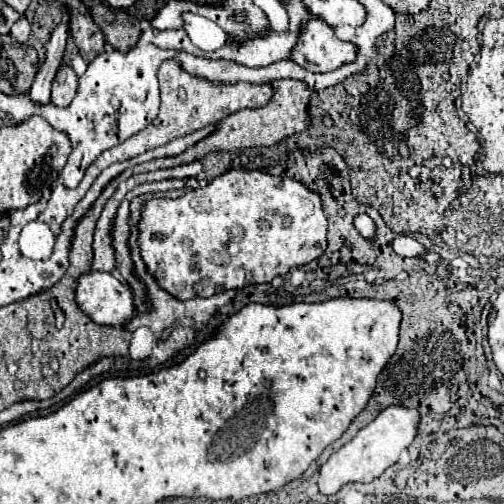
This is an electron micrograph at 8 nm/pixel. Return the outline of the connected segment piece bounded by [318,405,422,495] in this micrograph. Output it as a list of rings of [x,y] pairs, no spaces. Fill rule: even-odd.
[[[402,405],[386,407],[370,425],[366,425],[350,443],[332,453],[332,457],[320,467],[320,491],[324,495],[332,495],[346,483],[370,483],[376,477],[380,477],[388,467],[392,467],[398,461],[402,449],[408,449],[408,445],[416,439],[420,419],[422,417],[418,409],[408,409]]]

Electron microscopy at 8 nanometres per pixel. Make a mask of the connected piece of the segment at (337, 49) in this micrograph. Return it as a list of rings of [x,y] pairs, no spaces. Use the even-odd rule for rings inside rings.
[[[310,19],[302,23],[290,59],[308,71],[326,73],[354,61],[356,47],[340,41],[324,21]]]

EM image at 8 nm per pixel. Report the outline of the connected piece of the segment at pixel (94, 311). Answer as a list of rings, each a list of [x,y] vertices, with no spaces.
[[[88,271],[78,277],[76,303],[100,325],[124,325],[136,309],[130,287],[102,271]]]

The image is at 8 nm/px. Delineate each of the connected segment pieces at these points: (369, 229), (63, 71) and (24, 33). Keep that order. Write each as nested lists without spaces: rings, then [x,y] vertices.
[[[366,213],[356,215],[356,229],[364,237],[372,237],[374,235],[374,223],[372,223],[372,219]]]
[[[62,65],[52,83],[52,103],[68,105],[78,89],[78,75],[70,65]]]
[[[24,15],[12,25],[10,35],[12,35],[18,43],[26,43],[26,39],[28,39],[28,35],[30,35],[30,23],[28,23],[28,19],[26,19]]]

